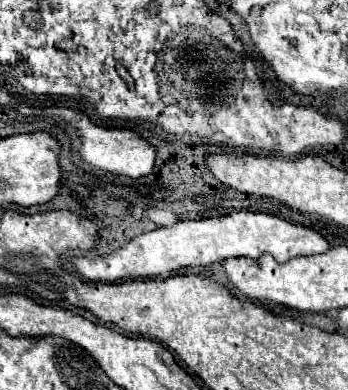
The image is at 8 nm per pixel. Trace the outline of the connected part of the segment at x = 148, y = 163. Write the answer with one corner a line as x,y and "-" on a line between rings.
86,119
82,123
82,127
78,127
78,133
80,133
80,141
82,141
80,157
92,169
100,169
100,171
120,175
120,177
138,179
138,177
148,175
154,167
154,157
156,157
154,147
148,145
138,133
134,133
130,129
104,129

